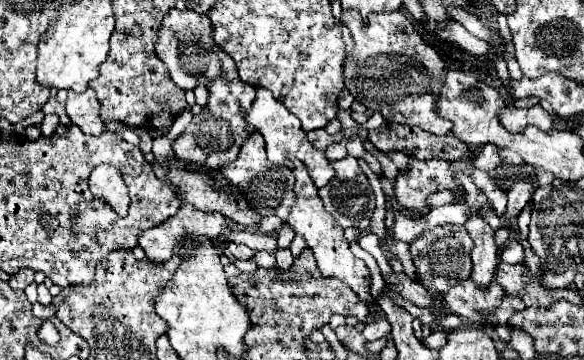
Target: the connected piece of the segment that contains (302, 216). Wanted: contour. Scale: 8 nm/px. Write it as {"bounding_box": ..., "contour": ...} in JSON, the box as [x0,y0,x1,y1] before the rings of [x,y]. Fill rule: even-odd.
{"bounding_box":[287,157,371,301],"contour":[[[291,157],[291,163],[295,165],[293,167],[293,175],[295,175],[295,205],[287,217],[287,225],[297,233],[301,235],[309,249],[313,251],[315,259],[317,259],[317,265],[319,265],[319,271],[323,273],[323,277],[337,277],[341,279],[343,283],[347,283],[357,295],[361,301],[371,301],[371,291],[369,291],[369,281],[371,281],[371,275],[369,275],[369,269],[367,265],[357,259],[351,249],[349,249],[349,241],[345,239],[343,235],[343,229],[337,225],[337,221],[325,211],[323,207],[323,201],[317,193],[317,187],[315,183],[311,181],[305,165],[297,159],[297,157]]]}

